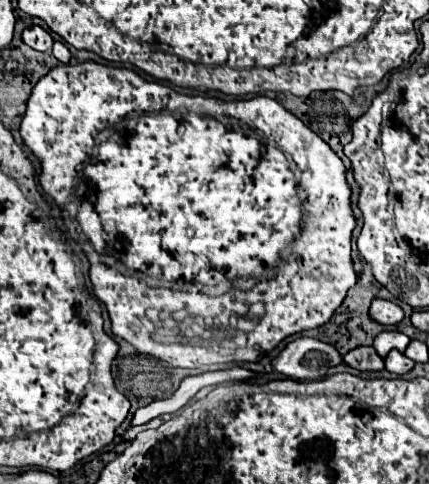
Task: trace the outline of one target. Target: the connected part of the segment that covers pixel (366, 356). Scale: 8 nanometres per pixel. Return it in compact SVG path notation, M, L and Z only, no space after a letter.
M371 346L355 348L349 354L343 356L343 362L359 372L379 372L383 370L383 360L377 356L377 352L371 350Z

